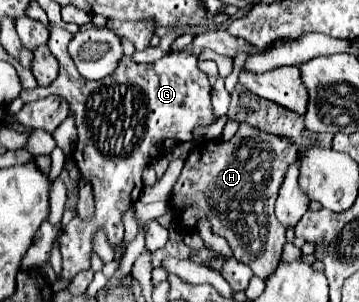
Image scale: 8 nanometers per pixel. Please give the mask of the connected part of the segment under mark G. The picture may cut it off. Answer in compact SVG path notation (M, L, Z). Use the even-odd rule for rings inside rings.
M50 23L48 25L50 31L50 39L48 39L48 49L52 51L52 55L58 59L60 63L60 75L56 77L56 81L48 87L42 89L22 89L20 99L24 103L28 101L36 101L36 99L44 99L48 95L60 95L68 101L70 107L70 115L76 121L76 129L78 129L78 141L74 147L74 163L78 165L82 177L86 177L92 187L94 187L94 215L90 219L80 219L78 215L66 225L64 235L60 239L60 251L62 251L62 279L74 277L76 273L84 271L90 267L90 255L92 255L92 233L102 225L108 233L110 245L116 245L122 241L124 237L124 225L122 225L122 213L126 209L130 209L140 193L142 193L142 171L144 167L164 155L166 149L172 149L178 143L186 143L192 141L192 129L194 127L208 127L214 123L214 115L212 115L212 103L210 103L210 81L208 75L202 73L198 69L198 57L190 51L178 51L178 53L168 53L158 61L152 63L136 63L130 57L122 59L122 65L118 65L118 69L110 75L104 77L102 81L82 81L82 77L78 77L78 71L74 69L74 61L70 61L68 49L66 45L70 43L72 33L68 33L66 29Z

